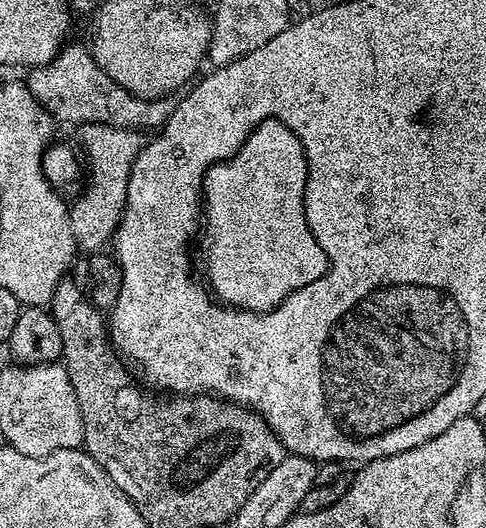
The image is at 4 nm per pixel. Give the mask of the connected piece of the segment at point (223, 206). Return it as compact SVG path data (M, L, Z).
M264 120L258 128L254 128L252 134L243 142L243 146L230 160L223 160L219 164L213 164L205 173L203 185L203 236L205 232L205 276L208 287L212 295L218 301L224 302L234 308L243 308L246 312L270 312L273 308L278 308L286 298L295 290L303 286L311 286L319 278L325 276L329 268L329 259L319 246L315 234L311 234L311 226L307 226L307 214L305 213L305 187L307 186L307 158L299 138L295 138L293 131L283 122L278 120Z

